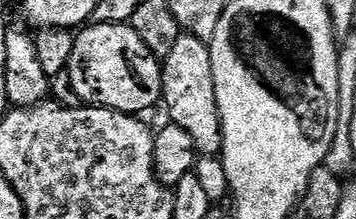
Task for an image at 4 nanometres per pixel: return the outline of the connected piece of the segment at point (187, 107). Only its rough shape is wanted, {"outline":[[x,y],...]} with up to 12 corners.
{"outline":[[180,34],[162,61],[170,123],[199,156],[223,151],[208,41]]}

